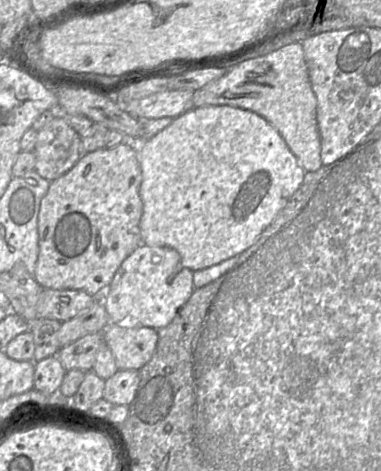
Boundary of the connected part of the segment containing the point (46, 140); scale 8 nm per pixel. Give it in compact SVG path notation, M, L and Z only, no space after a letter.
M56 115L38 131L35 171L52 182L67 173L83 154L82 138L64 115Z

